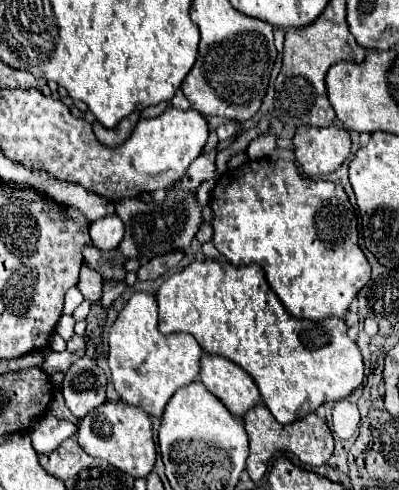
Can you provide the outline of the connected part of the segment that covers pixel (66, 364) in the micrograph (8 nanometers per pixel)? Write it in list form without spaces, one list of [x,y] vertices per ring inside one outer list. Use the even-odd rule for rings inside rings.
[[[81,349],[76,352],[76,355],[70,355],[68,351],[62,351],[62,353],[50,353],[46,359],[44,359],[44,363],[42,363],[42,369],[48,373],[48,375],[52,375],[52,373],[56,373],[56,371],[60,371],[60,373],[66,373],[68,369],[70,369],[70,363],[72,361],[78,360],[78,357],[84,357],[86,355],[86,349]]]

